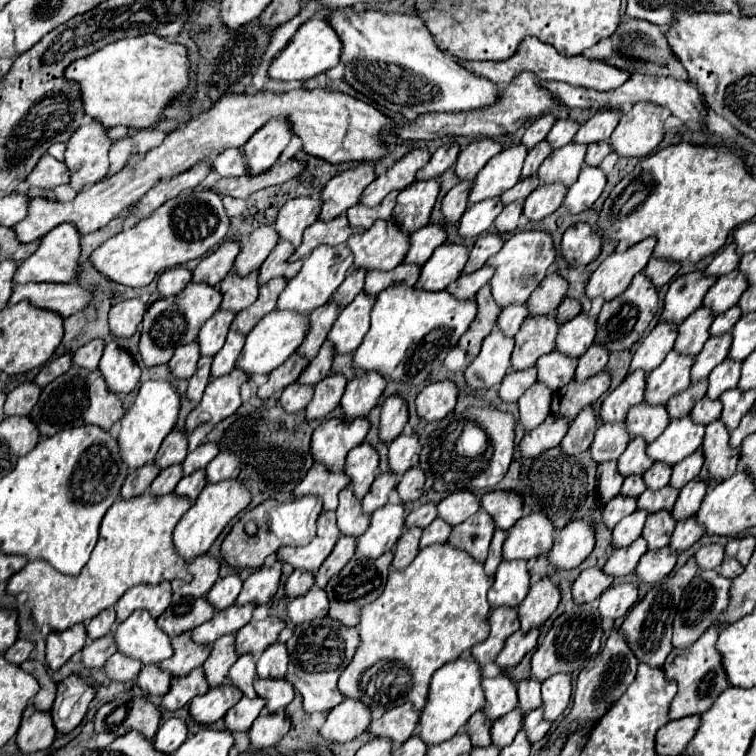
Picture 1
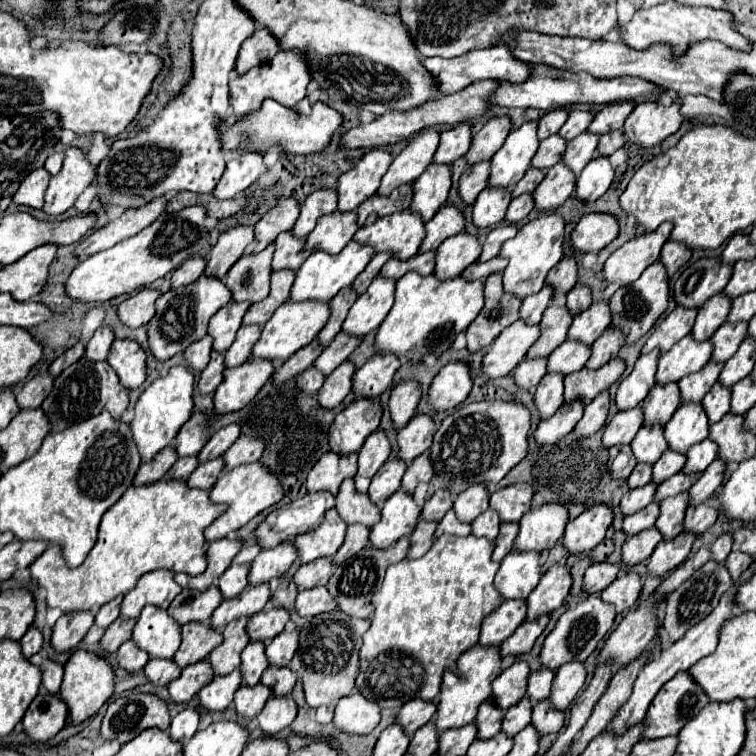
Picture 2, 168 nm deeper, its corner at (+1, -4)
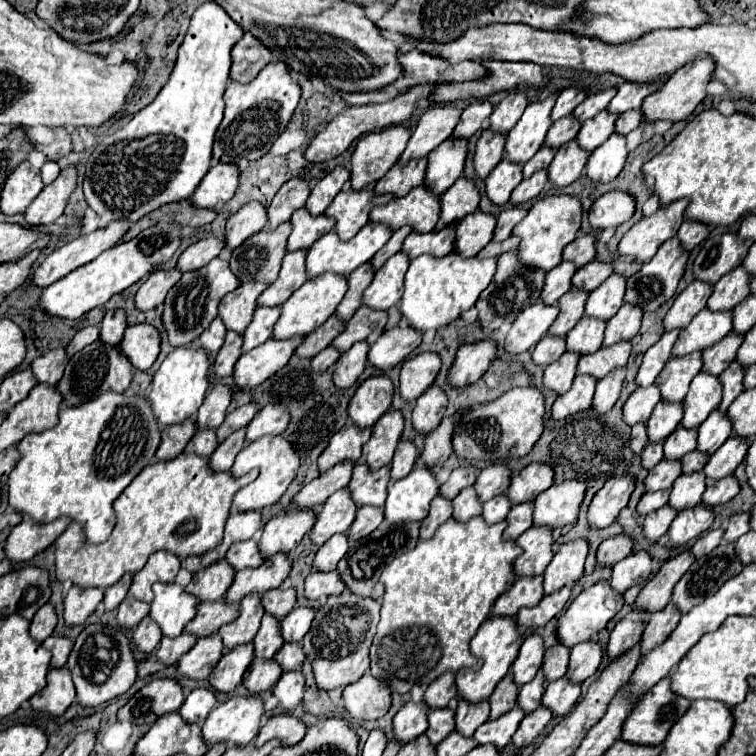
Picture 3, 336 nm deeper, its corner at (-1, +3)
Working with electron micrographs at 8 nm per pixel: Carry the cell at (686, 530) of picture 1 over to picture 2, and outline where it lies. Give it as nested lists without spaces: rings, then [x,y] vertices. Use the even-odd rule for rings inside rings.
[[[704,501],[698,505],[690,505],[686,511],[686,519],[684,519],[684,529],[692,531],[696,535],[702,535],[706,529],[710,529],[714,525],[718,517],[718,509],[712,501]]]

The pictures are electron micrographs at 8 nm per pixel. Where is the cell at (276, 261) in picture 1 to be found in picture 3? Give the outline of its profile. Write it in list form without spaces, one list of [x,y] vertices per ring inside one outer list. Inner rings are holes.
[[[300,208],[292,214],[292,232],[288,238],[288,252],[308,250],[318,238],[328,234],[334,228],[334,220],[326,216],[310,216],[306,208]]]

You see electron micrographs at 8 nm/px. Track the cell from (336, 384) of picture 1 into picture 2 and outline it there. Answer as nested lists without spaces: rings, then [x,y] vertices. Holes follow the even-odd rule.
[[[344,361],[340,367],[336,367],[324,381],[324,385],[318,391],[318,401],[322,407],[332,409],[344,401],[344,397],[352,389],[352,375],[356,371],[356,365],[352,361]]]

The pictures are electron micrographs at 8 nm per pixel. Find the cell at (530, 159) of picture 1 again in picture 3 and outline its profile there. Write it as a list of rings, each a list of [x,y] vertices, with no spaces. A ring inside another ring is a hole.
[[[566,116],[566,118],[562,118],[562,120],[558,120],[550,126],[550,130],[546,134],[546,140],[544,140],[544,146],[552,148],[552,150],[558,150],[562,144],[576,138],[578,130],[580,130],[580,124],[574,122],[570,116]]]

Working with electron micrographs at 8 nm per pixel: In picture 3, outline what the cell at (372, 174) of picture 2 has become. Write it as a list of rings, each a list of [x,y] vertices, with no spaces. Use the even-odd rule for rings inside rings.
[[[404,126],[384,128],[360,138],[350,158],[350,186],[354,190],[366,190],[378,182],[396,164],[408,138],[410,130]]]

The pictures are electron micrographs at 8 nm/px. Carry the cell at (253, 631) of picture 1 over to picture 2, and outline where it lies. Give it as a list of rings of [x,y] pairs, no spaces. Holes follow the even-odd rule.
[[[274,607],[268,613],[260,611],[250,617],[248,621],[248,635],[252,641],[272,641],[278,633],[284,631],[284,625],[288,623],[290,615],[282,607]]]

